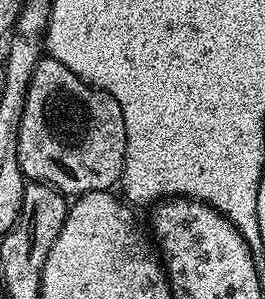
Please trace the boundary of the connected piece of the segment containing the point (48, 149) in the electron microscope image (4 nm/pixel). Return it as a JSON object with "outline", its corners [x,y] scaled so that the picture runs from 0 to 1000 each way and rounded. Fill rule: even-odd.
{"outline":[[[189,191],[151,197],[140,231],[125,231],[125,271],[109,271],[109,298],[94,311],[94,371],[79,378],[72,441],[64,445],[64,538],[87,569],[91,602],[181,612],[257,659],[294,659],[340,639],[419,639],[430,629],[430,612],[438,622],[464,592],[475,482],[472,391],[457,391],[457,351],[442,351],[442,338],[426,324],[411,324],[389,304],[370,304],[362,291],[340,291],[332,278],[306,271],[306,258],[260,244],[260,231],[245,231],[245,217],[230,217],[230,204]]]}

